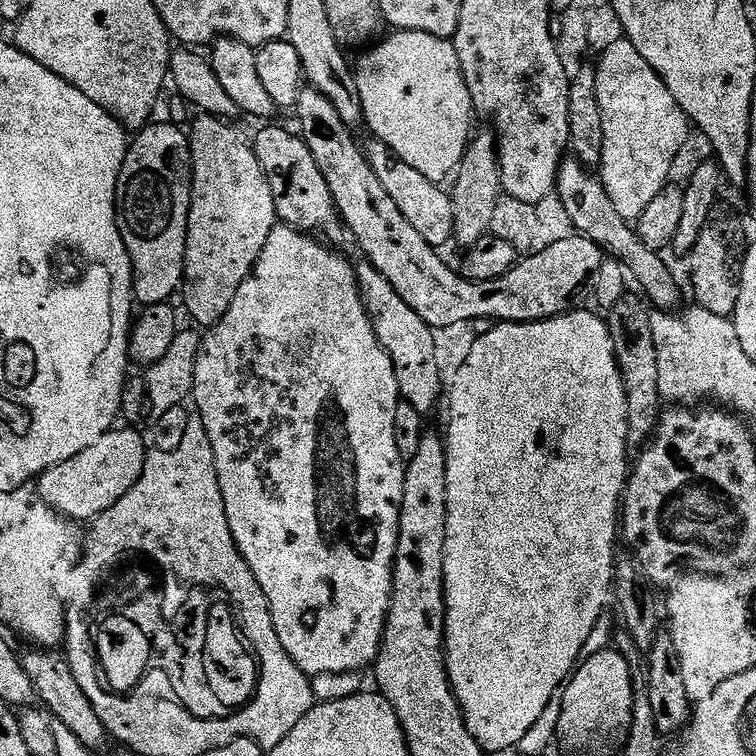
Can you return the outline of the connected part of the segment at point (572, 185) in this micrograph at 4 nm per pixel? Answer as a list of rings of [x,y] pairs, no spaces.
[[[565,158],[560,163],[555,195],[560,197],[562,206],[566,206],[566,214],[570,214],[572,227],[579,235],[599,244],[611,259],[620,261],[627,271],[628,268],[632,271],[633,278],[640,283],[639,291],[653,309],[671,312],[681,307],[680,284],[675,274],[668,269],[667,262],[660,257],[663,255],[658,254],[657,249],[647,248],[643,244],[637,229],[624,220],[618,210],[614,210],[614,202],[610,202],[610,194],[606,194],[603,184],[579,160]]]

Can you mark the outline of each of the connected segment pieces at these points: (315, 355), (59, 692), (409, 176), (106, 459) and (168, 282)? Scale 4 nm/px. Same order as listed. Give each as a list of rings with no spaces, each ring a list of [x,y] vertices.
[[[280,222],[270,230],[270,238],[266,238],[266,246],[262,246],[262,254],[252,266],[248,277],[238,286],[238,294],[234,294],[234,302],[230,302],[230,310],[226,310],[224,317],[213,324],[203,333],[200,349],[197,350],[197,362],[194,366],[194,378],[191,399],[196,399],[195,415],[202,418],[206,426],[206,434],[210,438],[210,446],[214,450],[214,466],[218,474],[218,486],[222,490],[222,502],[226,506],[226,522],[230,526],[230,534],[236,543],[236,549],[242,554],[244,561],[250,566],[254,578],[258,578],[258,586],[262,586],[262,594],[268,599],[268,609],[274,622],[274,630],[290,658],[310,678],[316,676],[340,676],[343,672],[356,672],[359,668],[375,665],[376,655],[380,652],[380,643],[384,637],[384,623],[388,617],[388,608],[392,604],[392,563],[396,557],[398,546],[398,534],[400,533],[400,507],[402,506],[402,494],[404,493],[404,469],[406,462],[398,454],[398,446],[394,443],[394,410],[402,403],[398,378],[394,370],[394,362],[390,354],[378,342],[376,331],[368,312],[364,309],[364,303],[360,297],[360,287],[356,281],[356,270],[353,261],[348,261],[335,247],[321,242],[315,235],[300,232],[288,224]]]
[[[39,646],[29,649],[29,652],[21,651],[18,656],[22,670],[34,682],[36,697],[52,719],[62,722],[62,726],[66,726],[66,730],[70,730],[70,734],[74,734],[74,738],[78,738],[84,748],[99,750],[104,743],[109,743],[108,730],[98,718],[94,705],[86,698],[82,686],[78,686],[78,678],[74,678],[67,659],[56,650],[45,650]]]
[[[368,138],[363,141],[364,157],[370,162],[370,170],[374,170],[378,182],[382,182],[382,187],[386,194],[390,194],[390,199],[398,205],[398,210],[402,210],[402,218],[426,238],[426,242],[433,246],[440,246],[448,233],[451,233],[454,226],[454,206],[451,195],[444,192],[439,183],[430,178],[425,178],[423,174],[418,174],[414,166],[406,166],[400,163],[400,159],[390,151],[387,146],[375,138]]]
[[[119,428],[104,435],[104,452],[89,450],[74,454],[74,458],[57,464],[38,477],[40,496],[44,499],[41,501],[47,507],[61,516],[67,516],[73,522],[92,522],[106,510],[110,510],[114,502],[126,498],[144,469],[146,440],[128,428]]]
[[[169,122],[149,123],[135,133],[116,187],[115,231],[126,246],[132,263],[132,294],[140,306],[167,304],[184,283],[184,259],[188,245],[188,215],[192,205],[192,149],[190,136],[183,127]]]

